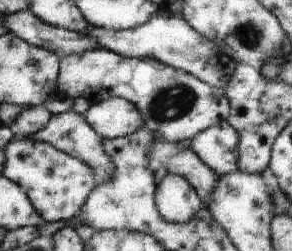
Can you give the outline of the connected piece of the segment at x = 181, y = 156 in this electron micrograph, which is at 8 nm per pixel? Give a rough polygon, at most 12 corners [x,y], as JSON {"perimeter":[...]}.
{"perimeter":[[154,139],[155,167],[209,201],[218,176],[185,143]]}

